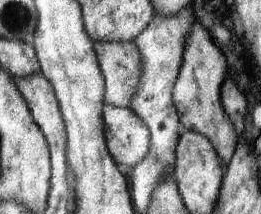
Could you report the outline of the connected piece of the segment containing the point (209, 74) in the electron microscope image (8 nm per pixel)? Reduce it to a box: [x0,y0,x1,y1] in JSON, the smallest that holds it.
[173,21,240,172]

